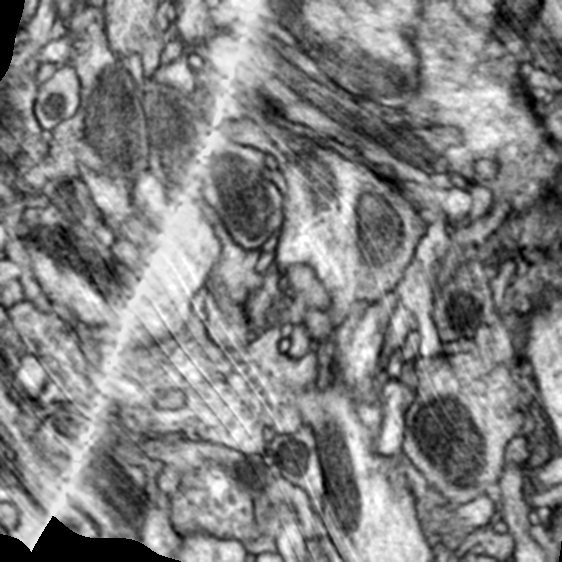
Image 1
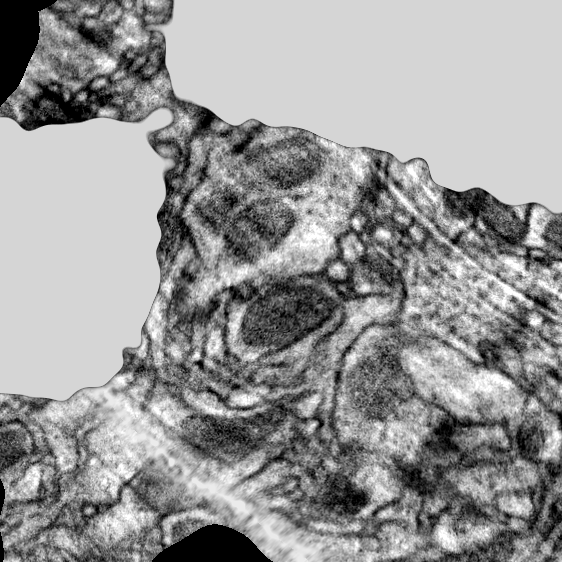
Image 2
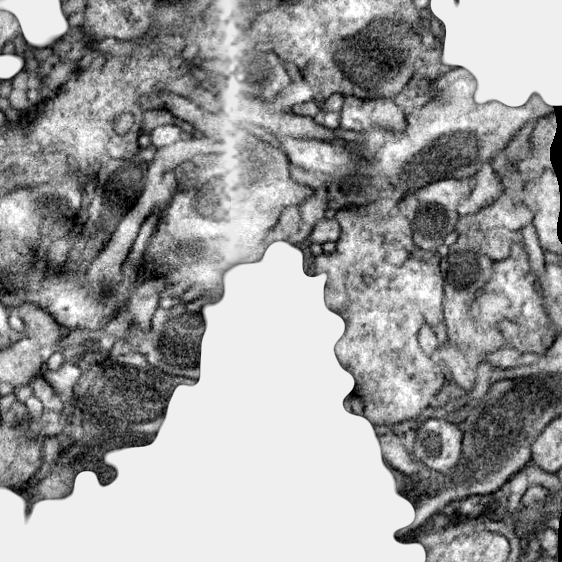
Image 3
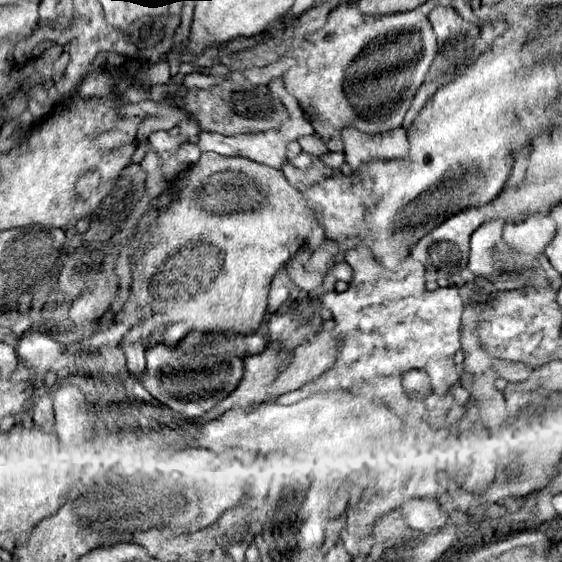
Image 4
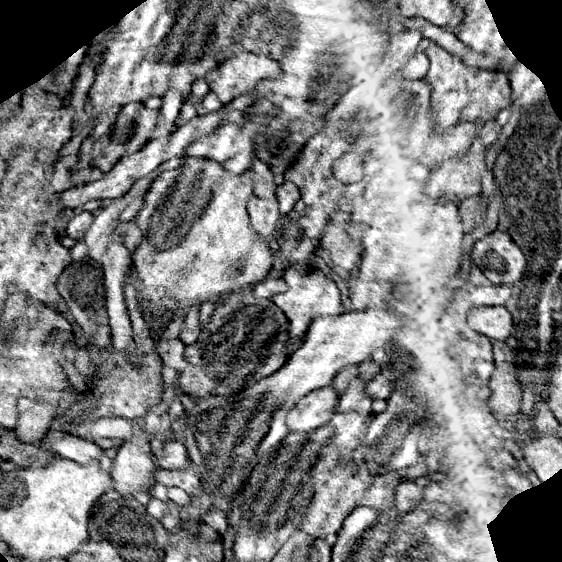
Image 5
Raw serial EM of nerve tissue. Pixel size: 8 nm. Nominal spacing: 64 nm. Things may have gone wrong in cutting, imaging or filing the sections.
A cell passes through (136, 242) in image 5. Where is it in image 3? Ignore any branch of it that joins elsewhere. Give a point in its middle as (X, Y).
(186, 173)

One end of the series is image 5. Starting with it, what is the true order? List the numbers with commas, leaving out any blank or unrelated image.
5, 3, 1, 4, 2

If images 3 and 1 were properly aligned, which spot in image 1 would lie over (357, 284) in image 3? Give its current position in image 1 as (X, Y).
(248, 374)

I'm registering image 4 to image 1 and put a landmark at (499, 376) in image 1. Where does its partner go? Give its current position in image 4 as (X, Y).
(293, 48)

